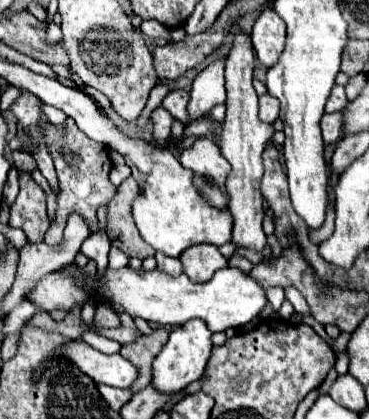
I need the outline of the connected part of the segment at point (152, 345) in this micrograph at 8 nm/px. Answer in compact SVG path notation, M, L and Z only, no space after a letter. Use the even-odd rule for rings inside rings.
M158 328L150 336L142 336L132 344L121 347L121 355L131 361L138 369L139 374L130 387L133 393L144 389L151 380L152 360L162 350L162 346L168 340L168 330Z

